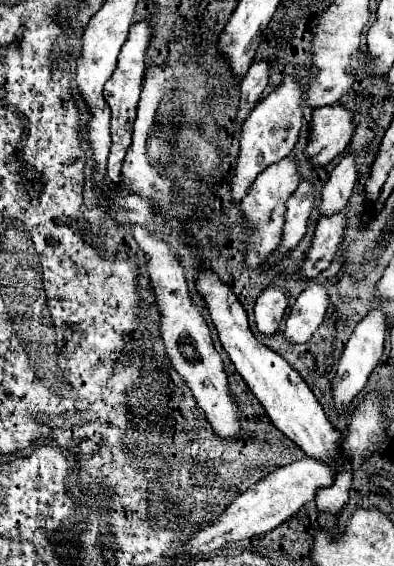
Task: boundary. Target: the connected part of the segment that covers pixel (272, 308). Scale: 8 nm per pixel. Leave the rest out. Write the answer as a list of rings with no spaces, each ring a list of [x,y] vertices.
[[[278,277],[274,279],[274,283],[264,289],[256,301],[256,309],[254,309],[254,315],[256,315],[256,329],[262,333],[262,335],[274,335],[280,327],[280,321],[282,321],[282,315],[286,311],[286,291],[284,291],[284,279]]]

